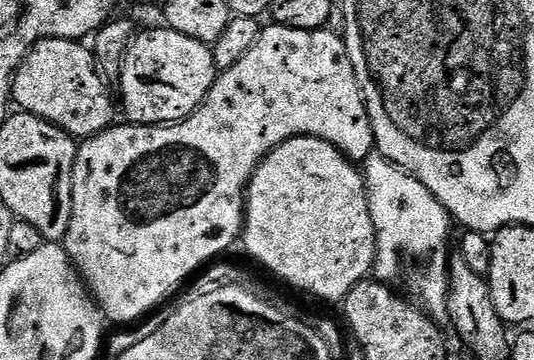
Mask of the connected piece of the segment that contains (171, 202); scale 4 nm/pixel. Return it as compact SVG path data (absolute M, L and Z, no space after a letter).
M274 23L268 24L269 27L260 28L259 30L259 38L252 43L251 46L248 47L247 52L243 54L242 57L232 60L230 63L231 66L228 67L227 70L220 72L218 76L216 76L215 82L213 83L213 87L208 91L207 98L204 99L203 104L199 106L198 109L195 110L191 116L184 119L184 121L180 121L178 123L172 123L170 125L132 125L130 123L122 123L123 125L119 125L120 123L112 124L110 129L103 129L100 133L96 133L95 136L86 138L76 148L75 150L75 162L73 163L73 203L71 204L71 218L69 219L69 231L65 236L63 236L63 240L61 242L64 249L67 250L67 254L71 256L71 264L75 266L76 269L79 270L79 275L83 279L83 284L87 286L92 297L95 298L96 305L99 306L103 311L104 318L108 322L111 321L135 321L138 317L143 317L146 315L150 309L155 309L159 304L162 303L163 300L166 299L167 296L170 295L171 292L174 291L175 288L178 287L179 284L182 283L186 277L194 278L196 274L200 272L208 263L214 262L216 258L219 256L218 253L223 253L227 248L230 247L231 244L238 242L240 240L242 231L243 231L243 223L245 220L245 202L247 199L247 185L251 182L251 176L254 175L255 169L259 166L260 161L263 160L264 157L267 156L268 153L272 153L278 145L281 143L285 143L289 139L293 139L294 137L316 137L317 139L321 139L322 141L327 141L330 145L335 145L338 147L344 155L354 161L356 163L366 162L367 157L370 153L376 152L375 147L375 136L373 135L373 127L371 126L371 120L369 119L369 111L367 110L367 104L365 103L365 99L363 98L363 92L361 91L361 87L359 86L359 80L355 77L355 68L353 67L353 63L349 59L349 55L347 54L347 42L344 40L342 36L337 34L333 34L327 27L322 29L294 29L293 27L289 27L288 25L276 25Z

